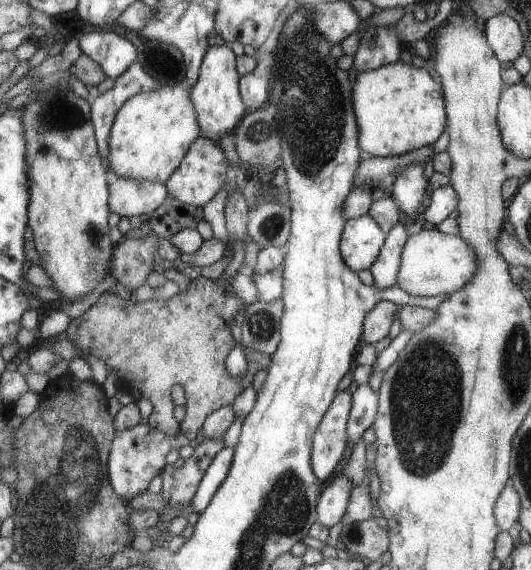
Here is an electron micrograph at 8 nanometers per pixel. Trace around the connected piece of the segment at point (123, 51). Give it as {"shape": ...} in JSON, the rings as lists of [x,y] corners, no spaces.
{"shape":[[[102,29],[83,35],[82,51],[98,63],[106,77],[114,80],[137,61],[136,46],[112,30]]]}

